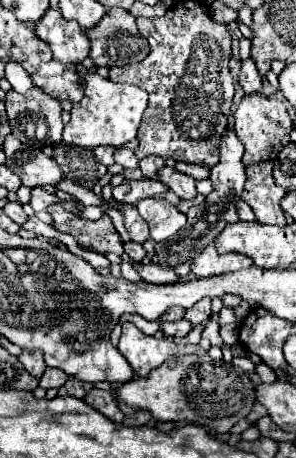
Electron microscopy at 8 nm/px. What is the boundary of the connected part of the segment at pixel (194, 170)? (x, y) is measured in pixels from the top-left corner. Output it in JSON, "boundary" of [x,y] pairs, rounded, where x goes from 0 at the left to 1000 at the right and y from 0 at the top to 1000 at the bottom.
{"boundary":[[[595,356],[595,369],[601,369],[608,378],[628,378],[628,382],[642,382],[642,386],[655,386],[662,395],[696,391],[703,378],[709,378],[703,365],[682,365],[682,360],[635,360],[635,356]]]}

